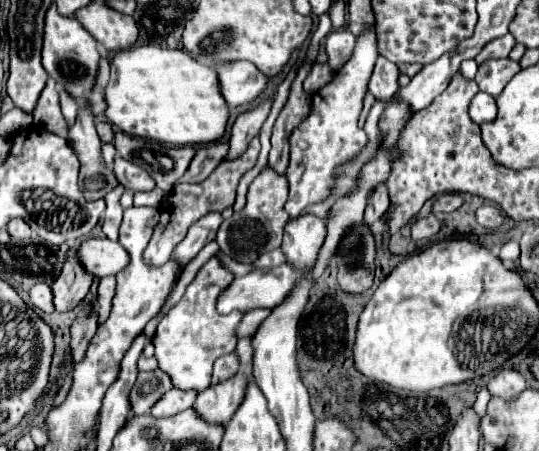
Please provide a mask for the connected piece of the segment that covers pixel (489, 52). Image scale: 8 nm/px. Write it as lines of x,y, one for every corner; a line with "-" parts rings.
510,34
498,38
498,40
492,40
490,44
486,44
486,48
482,48
482,52
474,58
478,64
482,64
484,60
490,60
490,58
506,58
508,52
512,50
514,46
514,38

